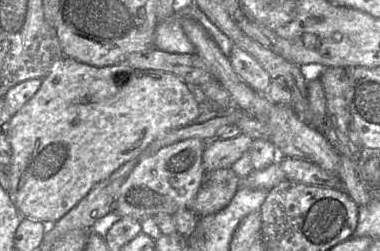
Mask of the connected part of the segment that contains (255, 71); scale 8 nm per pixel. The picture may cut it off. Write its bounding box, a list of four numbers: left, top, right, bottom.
[228,44,271,92]

